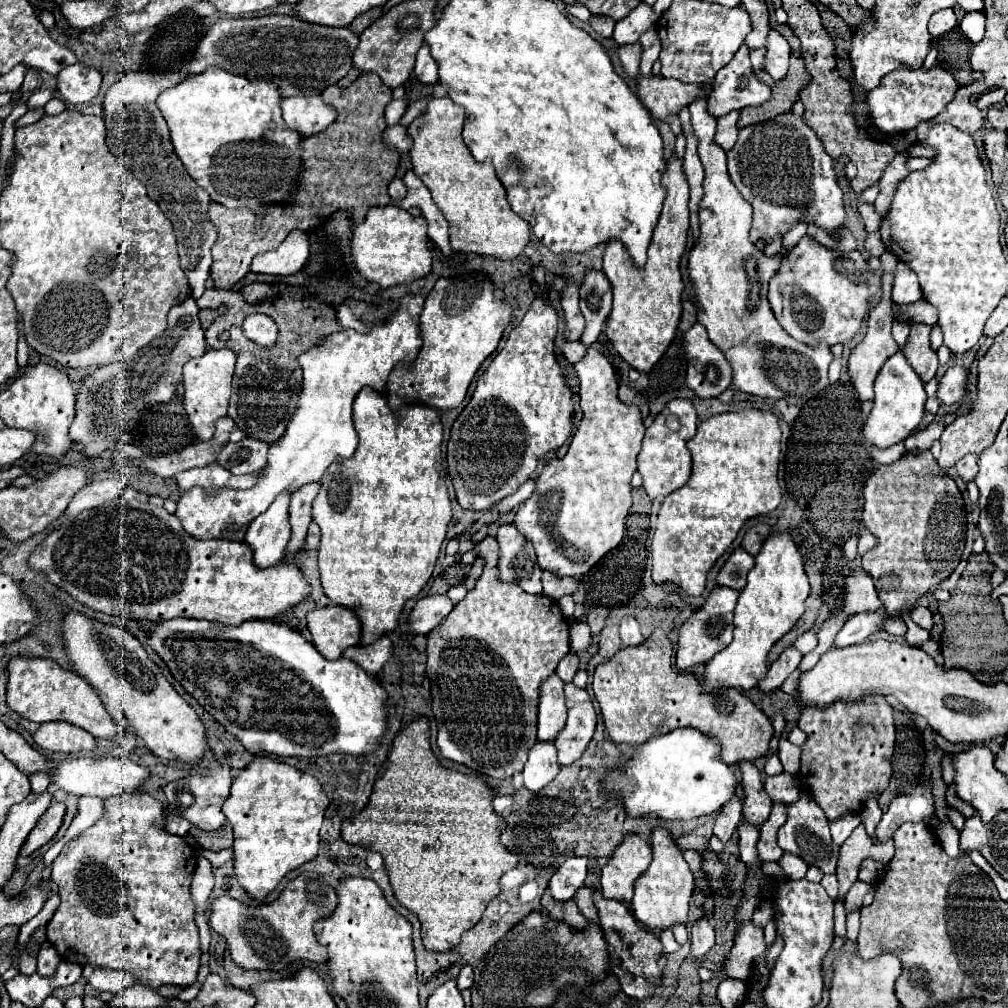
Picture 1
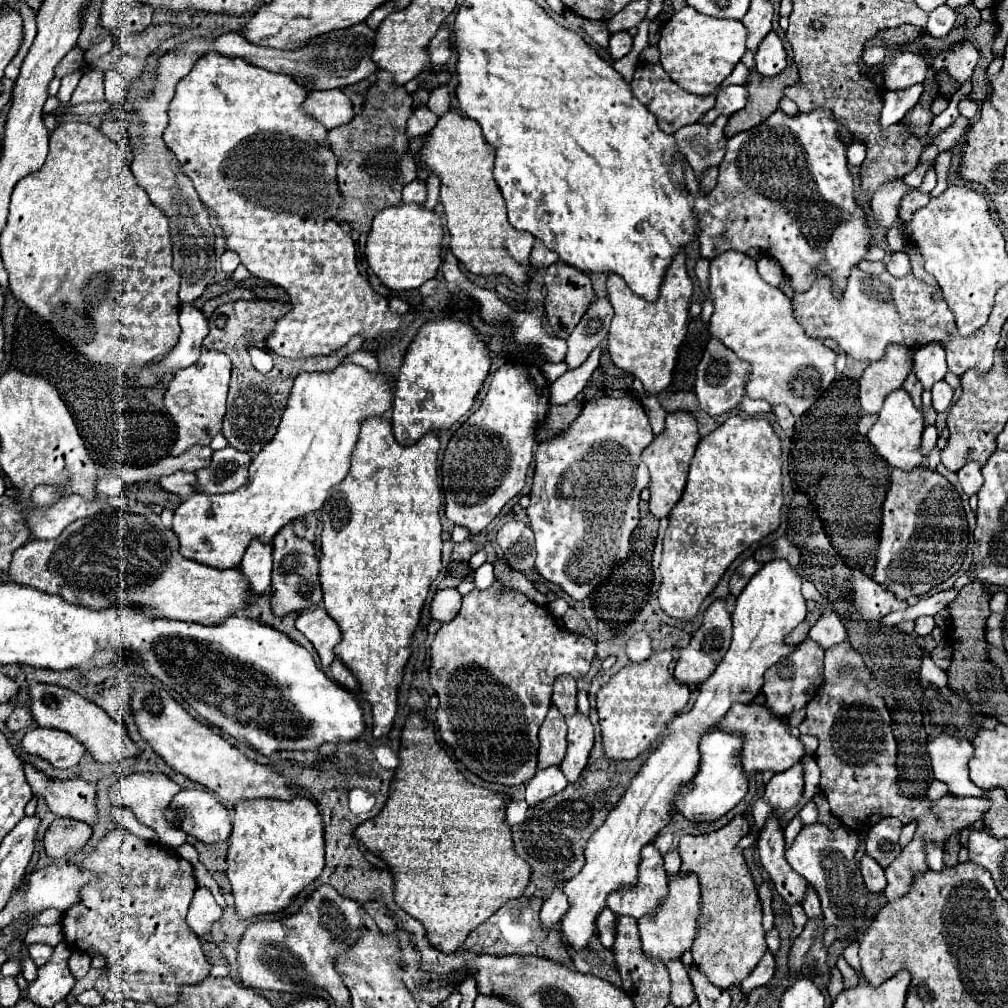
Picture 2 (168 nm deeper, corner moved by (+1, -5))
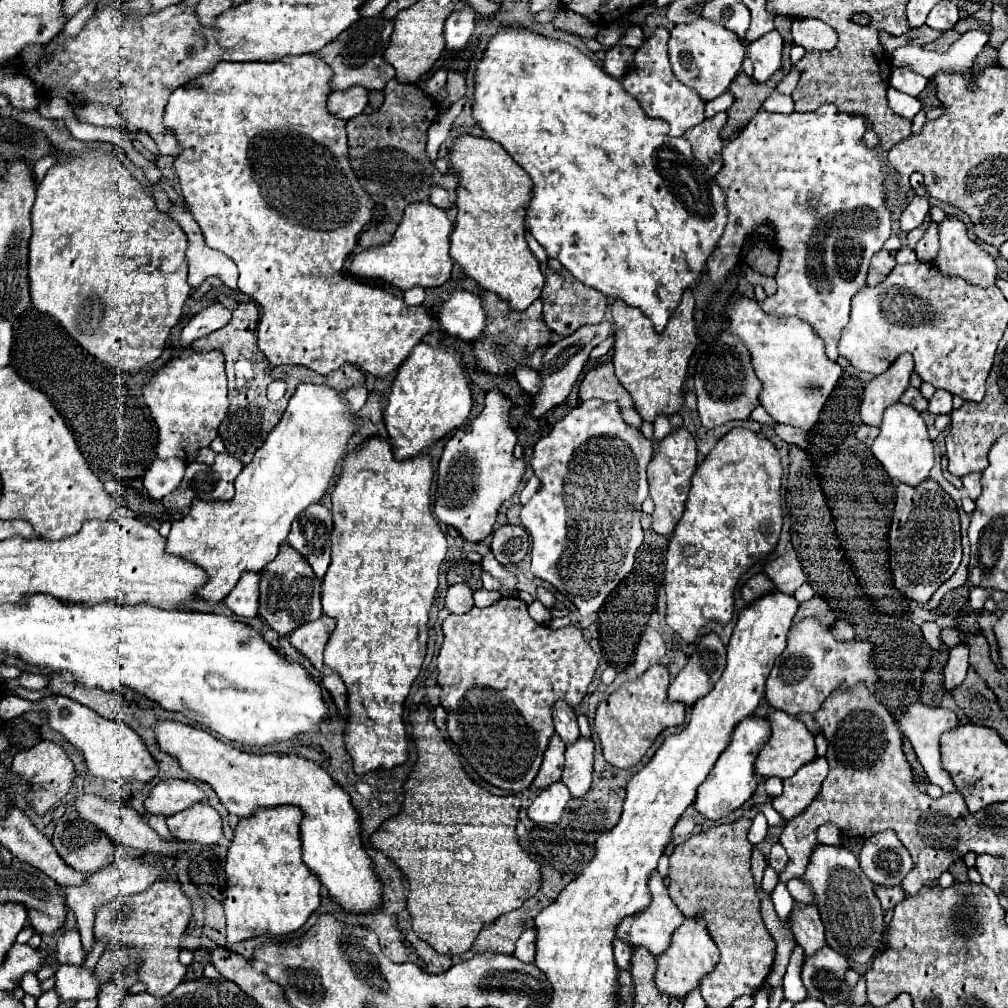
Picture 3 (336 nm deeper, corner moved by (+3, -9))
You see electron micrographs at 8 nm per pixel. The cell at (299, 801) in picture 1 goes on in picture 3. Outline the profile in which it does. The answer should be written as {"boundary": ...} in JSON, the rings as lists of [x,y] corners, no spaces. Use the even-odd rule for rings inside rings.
{"boundary":[[[297,806],[259,808],[253,816],[241,818],[229,846],[227,874],[227,942],[235,944],[253,936],[281,936],[295,932],[317,910],[321,882],[303,862],[301,852],[301,810]]]}

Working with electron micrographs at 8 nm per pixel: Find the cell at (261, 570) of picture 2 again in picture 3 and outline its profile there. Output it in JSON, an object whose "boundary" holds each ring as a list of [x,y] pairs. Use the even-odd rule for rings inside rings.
{"boundary":[[[245,572],[225,598],[225,606],[239,616],[253,618],[259,608],[259,578],[259,572]]]}

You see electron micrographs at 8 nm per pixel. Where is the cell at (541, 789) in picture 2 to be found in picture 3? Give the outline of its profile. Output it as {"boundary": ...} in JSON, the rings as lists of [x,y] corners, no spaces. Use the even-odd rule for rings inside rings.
{"boundary":[[[553,782],[551,786],[539,790],[537,798],[527,808],[527,816],[539,826],[557,824],[567,800],[569,800],[567,786],[563,782]]]}

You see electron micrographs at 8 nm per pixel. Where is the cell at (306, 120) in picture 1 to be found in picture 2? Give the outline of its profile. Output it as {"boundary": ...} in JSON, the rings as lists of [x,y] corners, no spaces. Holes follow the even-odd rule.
{"boundary":[[[321,90],[313,92],[305,100],[305,112],[309,112],[315,120],[319,120],[327,130],[347,124],[355,112],[347,94],[341,90]]]}

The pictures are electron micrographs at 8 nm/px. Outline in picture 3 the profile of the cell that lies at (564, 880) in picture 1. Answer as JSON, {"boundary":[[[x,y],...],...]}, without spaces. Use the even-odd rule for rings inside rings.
{"boundary":[[[529,928],[521,934],[519,942],[517,942],[517,948],[513,952],[521,962],[533,962],[535,958],[535,930]]]}

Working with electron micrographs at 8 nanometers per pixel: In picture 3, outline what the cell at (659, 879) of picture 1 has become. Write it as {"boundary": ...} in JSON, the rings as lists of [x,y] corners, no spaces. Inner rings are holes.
{"boundary":[[[697,914],[695,918],[685,916],[683,924],[675,930],[671,938],[671,946],[663,954],[655,956],[655,964],[657,964],[655,986],[659,988],[659,992],[665,992],[675,998],[683,998],[689,990],[699,986],[701,976],[709,974],[717,960],[719,960],[719,950],[713,938],[707,934],[707,924],[703,922],[701,914]]]}

